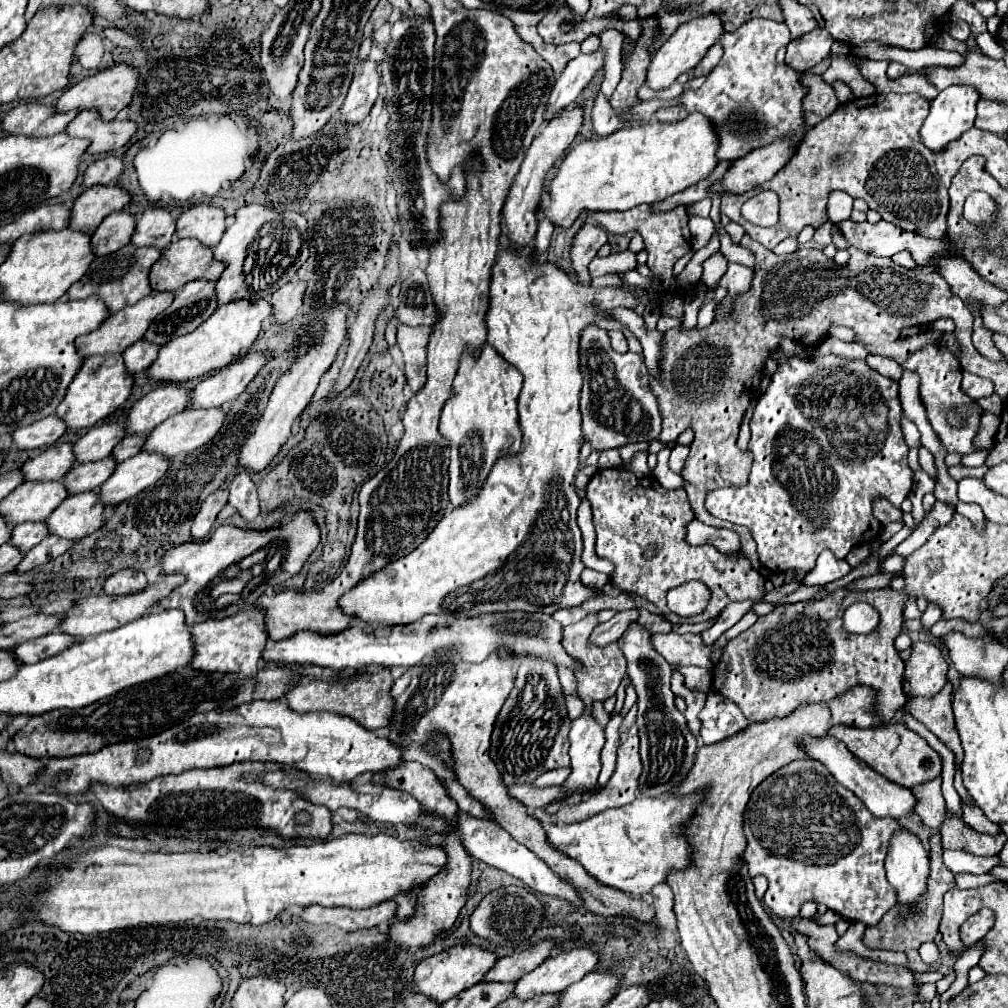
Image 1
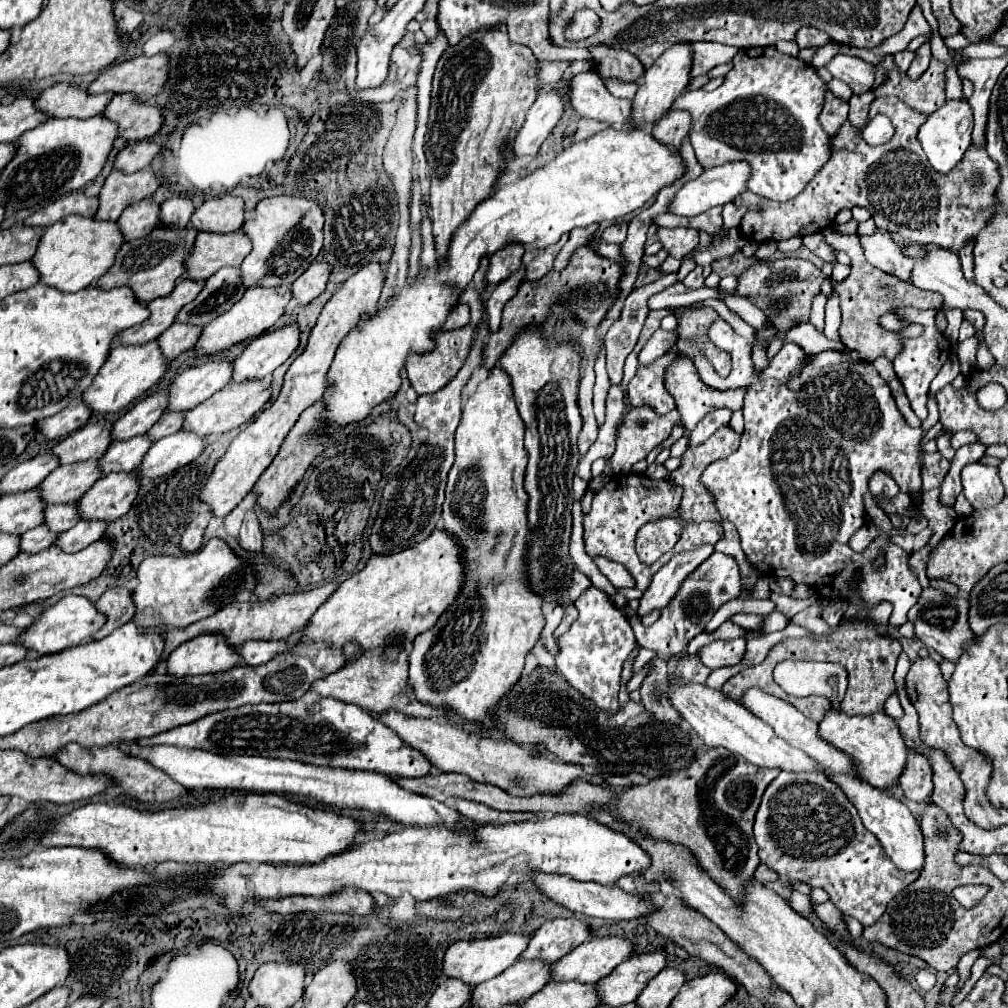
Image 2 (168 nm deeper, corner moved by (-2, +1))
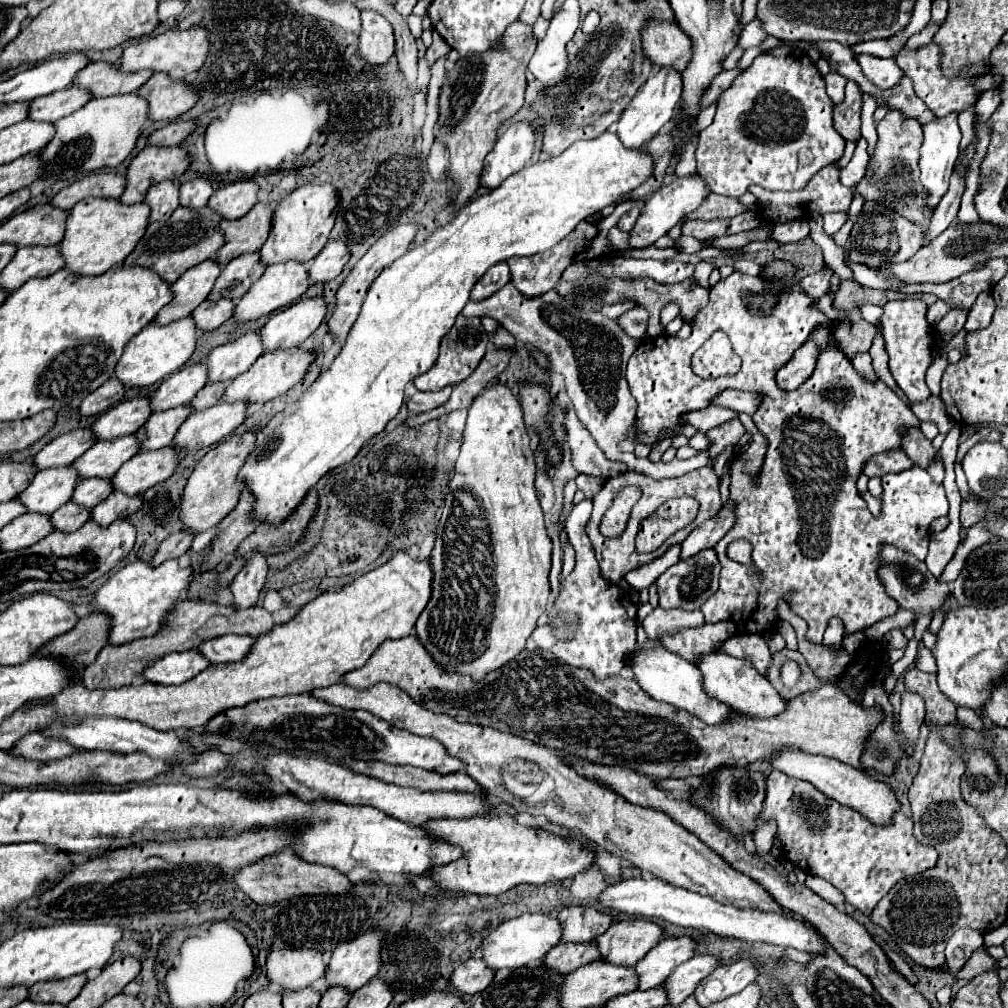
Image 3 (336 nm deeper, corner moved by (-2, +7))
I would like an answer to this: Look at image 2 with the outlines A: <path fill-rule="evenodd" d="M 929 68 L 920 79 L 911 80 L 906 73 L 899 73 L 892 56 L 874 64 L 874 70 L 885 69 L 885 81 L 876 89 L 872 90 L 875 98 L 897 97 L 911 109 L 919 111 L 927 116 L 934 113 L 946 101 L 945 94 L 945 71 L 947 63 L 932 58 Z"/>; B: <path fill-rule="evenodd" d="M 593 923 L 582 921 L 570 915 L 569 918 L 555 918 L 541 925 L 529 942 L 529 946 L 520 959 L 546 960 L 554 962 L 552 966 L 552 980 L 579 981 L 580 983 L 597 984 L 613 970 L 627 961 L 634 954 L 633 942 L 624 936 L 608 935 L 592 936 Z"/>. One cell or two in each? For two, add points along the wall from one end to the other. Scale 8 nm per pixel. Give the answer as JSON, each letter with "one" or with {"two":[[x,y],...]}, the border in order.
{"A":"one","B":{"two":[[591,935],[587,940],[584,940],[554,962]]}}

